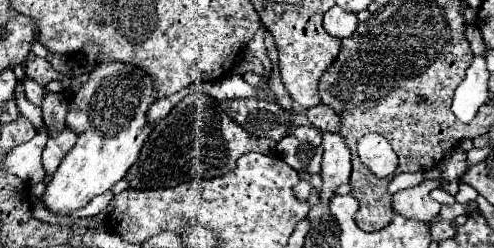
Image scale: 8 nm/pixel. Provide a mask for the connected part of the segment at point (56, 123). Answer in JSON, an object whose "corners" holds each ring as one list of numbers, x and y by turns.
{"corners":[[45,92,45,100,43,100,43,122,49,128,51,136,59,134,65,128,65,114,67,114,67,94,59,92,59,94,51,94]]}

